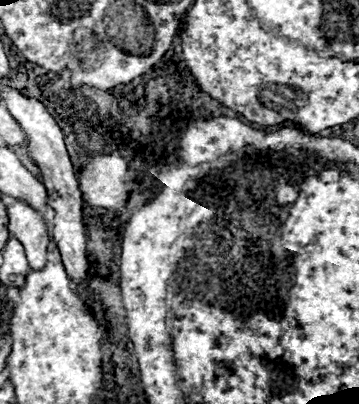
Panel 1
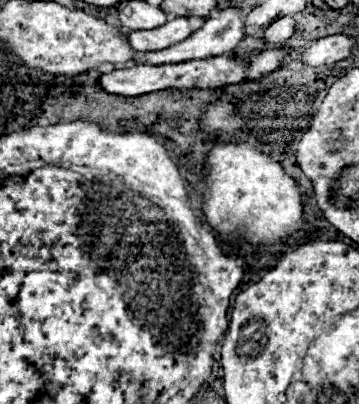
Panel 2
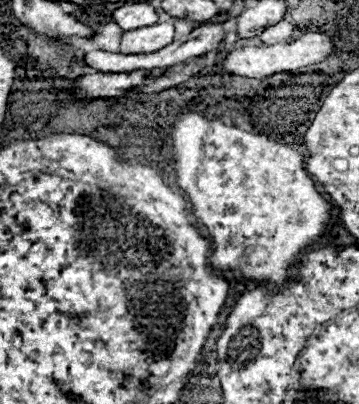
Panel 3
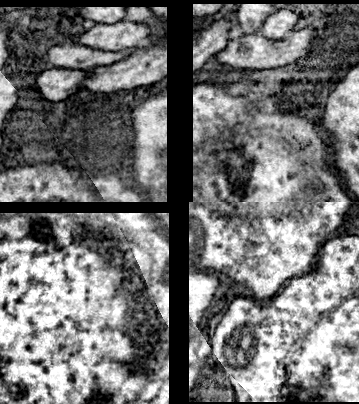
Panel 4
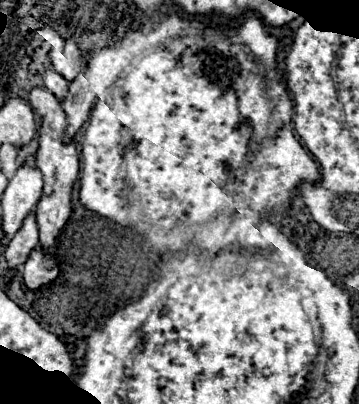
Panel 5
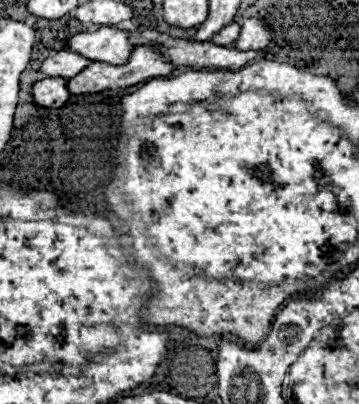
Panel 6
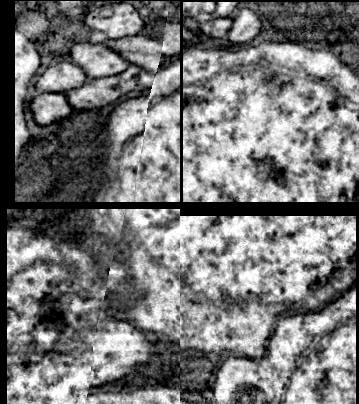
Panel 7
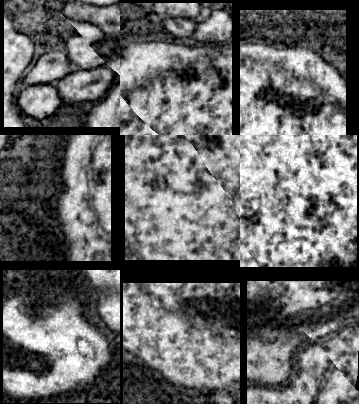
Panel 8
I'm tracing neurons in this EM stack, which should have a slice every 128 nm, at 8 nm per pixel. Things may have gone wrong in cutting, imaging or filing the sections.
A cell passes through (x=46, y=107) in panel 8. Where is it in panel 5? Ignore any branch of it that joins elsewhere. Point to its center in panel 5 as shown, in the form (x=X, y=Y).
(x=41, y=268)

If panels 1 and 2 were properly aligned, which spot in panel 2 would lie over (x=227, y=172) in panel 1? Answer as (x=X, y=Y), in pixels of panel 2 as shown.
(x=195, y=266)

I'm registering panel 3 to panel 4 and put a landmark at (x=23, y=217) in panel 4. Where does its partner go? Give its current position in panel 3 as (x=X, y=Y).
(x=26, y=196)

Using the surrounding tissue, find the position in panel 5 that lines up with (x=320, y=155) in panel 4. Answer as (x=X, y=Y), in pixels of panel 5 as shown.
(x=188, y=54)

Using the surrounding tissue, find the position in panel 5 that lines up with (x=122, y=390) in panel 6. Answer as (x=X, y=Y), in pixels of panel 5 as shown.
(x=338, y=338)

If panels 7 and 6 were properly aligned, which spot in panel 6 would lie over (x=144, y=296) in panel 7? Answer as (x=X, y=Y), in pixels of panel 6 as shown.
(x=136, y=300)

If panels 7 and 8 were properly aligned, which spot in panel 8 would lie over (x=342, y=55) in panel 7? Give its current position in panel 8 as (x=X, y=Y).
(x=317, y=65)

